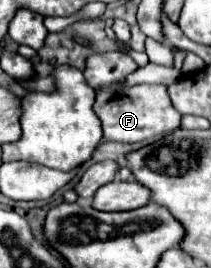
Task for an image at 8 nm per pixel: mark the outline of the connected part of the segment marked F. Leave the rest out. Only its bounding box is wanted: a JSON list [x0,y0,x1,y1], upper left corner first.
[85,52,181,142]

